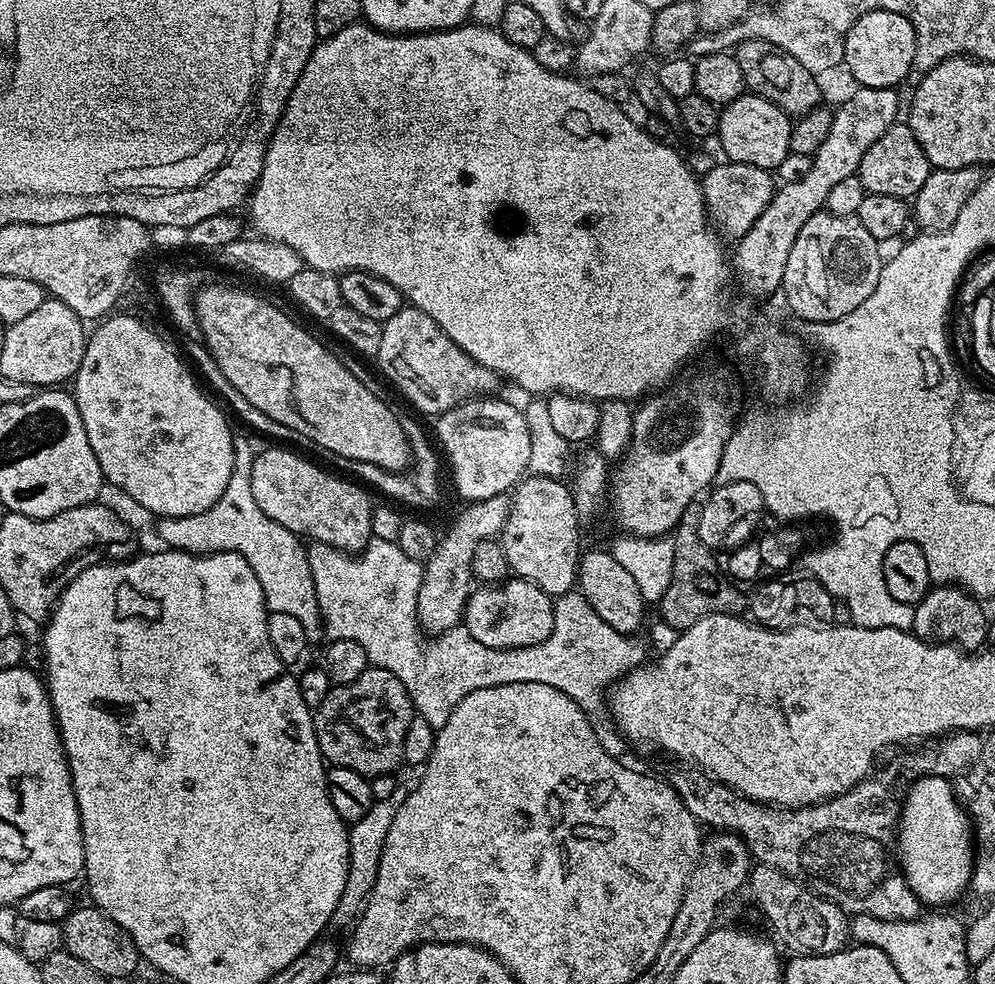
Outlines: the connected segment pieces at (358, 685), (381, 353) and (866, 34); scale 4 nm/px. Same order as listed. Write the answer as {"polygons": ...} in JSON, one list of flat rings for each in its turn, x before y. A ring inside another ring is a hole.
{"polygons":[[[375,666,368,667,354,682,337,684,322,698,322,702,314,709,312,721,316,727,316,737,320,753,329,765,346,770,354,770,367,776,381,776,387,772,395,773,396,767,401,767,404,755,402,742,406,738,406,726,410,726,414,709,412,699,406,694,406,686,390,674,390,670,382,670]],[[405,306,398,314,382,324,382,346,378,346,375,363,380,363,384,376,400,387,400,392,420,412,429,412,432,418,441,412,457,408,466,400,484,398,502,384,501,377,486,366,474,362,422,310]],[[886,10,867,12,850,26,850,34,846,34,843,67,848,68,859,87,896,88,916,63,916,35,902,14]]]}

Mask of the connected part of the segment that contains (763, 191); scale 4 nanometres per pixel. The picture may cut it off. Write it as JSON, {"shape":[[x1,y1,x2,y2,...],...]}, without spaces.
{"shape":[[718,162,714,170,710,170,700,180,700,189,709,221,715,225,721,237,729,236,729,241,735,242,744,237,754,222,758,222,758,214,762,214,762,210,766,210,772,200,774,176,767,168]]}

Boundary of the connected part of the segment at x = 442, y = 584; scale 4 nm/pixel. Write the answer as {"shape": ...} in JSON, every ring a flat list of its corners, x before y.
{"shape":[[507,495,482,498,463,505,456,521,448,528,448,533,439,537,434,554,423,561,422,586,418,588,418,610,416,617,421,629,428,634,439,634,457,627,464,619,464,607,474,588,471,558,478,544,483,540,499,537,506,526,508,506]]}

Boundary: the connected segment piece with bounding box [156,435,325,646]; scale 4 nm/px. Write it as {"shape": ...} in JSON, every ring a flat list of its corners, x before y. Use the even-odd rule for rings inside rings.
{"shape":[[237,435,235,442,234,470,222,498,202,514,161,519,156,532,168,543,165,545,169,549,177,552,237,552,246,558,246,562,250,562,250,570,254,570,254,574,258,574,258,582,262,582,269,612,298,618,306,630,309,645,316,646,319,640,325,639,324,622,320,618,318,598,314,594,314,574,310,570,308,549,296,533,262,514,262,506,254,502,254,490,250,486,254,447,244,436]]}

